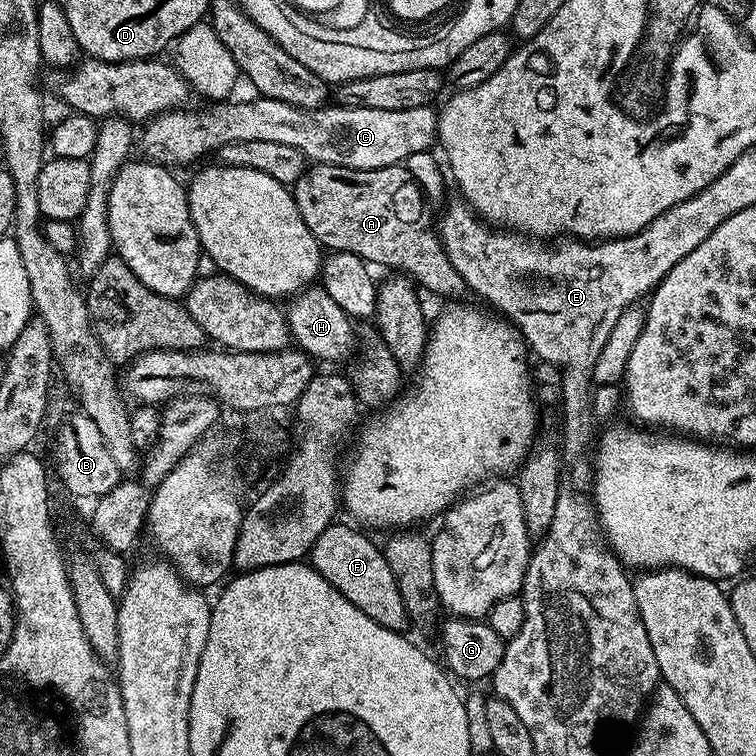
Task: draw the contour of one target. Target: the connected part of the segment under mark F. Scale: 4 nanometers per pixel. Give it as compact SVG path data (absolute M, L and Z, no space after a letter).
M334 522L322 530L322 534L318 534L318 542L314 542L310 553L312 568L318 570L318 574L322 574L322 578L326 578L326 582L330 582L330 586L342 594L342 598L350 598L350 602L354 602L362 614L390 630L404 632L409 627L410 617L406 606L402 606L402 594L398 594L398 582L394 582L394 572L386 562L383 547L375 544L367 536L367 531L351 523L340 523Z

